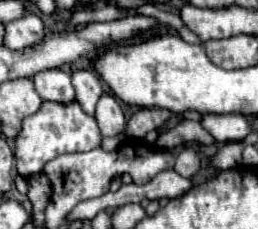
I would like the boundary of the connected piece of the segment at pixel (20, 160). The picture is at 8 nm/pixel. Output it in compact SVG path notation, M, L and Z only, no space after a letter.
M44 101L38 113L24 119L22 131L16 137L16 169L24 179L28 179L32 173L42 173L44 165L56 159L58 155L90 151L94 147L100 147L100 143L102 143L102 133L98 129L96 119L84 115L78 103L60 105Z

